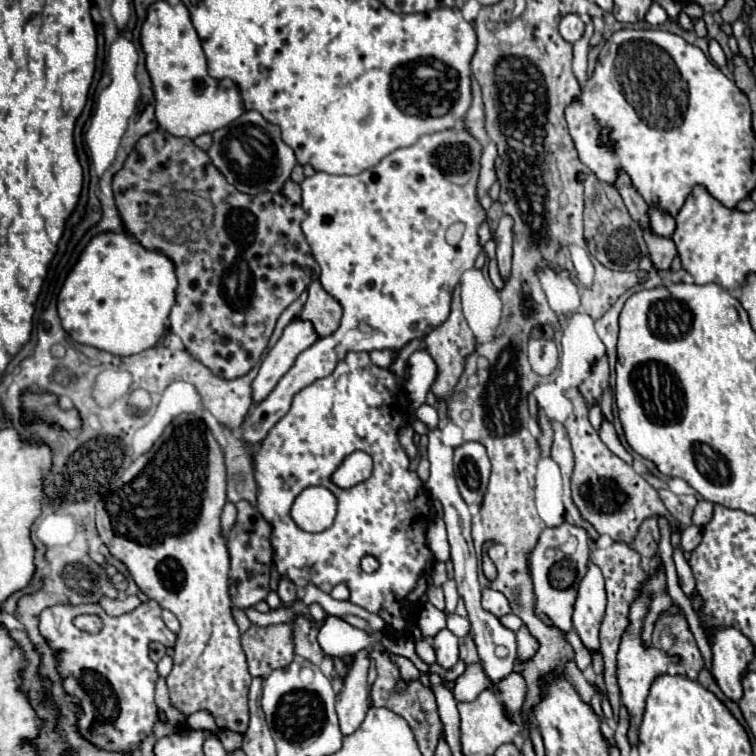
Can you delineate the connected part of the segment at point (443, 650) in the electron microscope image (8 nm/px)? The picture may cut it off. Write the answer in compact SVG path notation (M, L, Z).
M450 629L438 631L438 635L432 639L432 647L436 651L438 663L444 669L450 669L458 661L458 637Z

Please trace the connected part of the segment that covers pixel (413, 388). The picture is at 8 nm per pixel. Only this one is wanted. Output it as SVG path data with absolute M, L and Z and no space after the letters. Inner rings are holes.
M416 351L408 359L408 379L406 379L406 395L414 407L424 405L426 393L434 385L438 377L438 367L428 351Z

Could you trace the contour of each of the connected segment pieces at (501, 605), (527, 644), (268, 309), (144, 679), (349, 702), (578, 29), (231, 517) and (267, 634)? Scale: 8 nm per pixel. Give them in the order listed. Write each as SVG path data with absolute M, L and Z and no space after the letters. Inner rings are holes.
M484 589L482 591L482 607L490 613L494 613L496 617L502 617L506 613L510 613L510 603L508 599L500 593L500 591L494 591L494 589Z
M522 625L522 627L518 629L516 639L518 639L518 659L520 659L520 661L528 661L530 657L534 657L534 653L536 653L538 647L540 647L540 643L538 643L536 637L530 635L530 631L528 631L526 625Z
M156 129L134 145L132 153L124 161L124 167L114 175L112 189L118 213L128 233L134 235L146 249L162 251L176 265L178 291L168 329L182 339L186 351L196 361L206 365L220 379L238 379L246 375L260 361L280 313L302 295L312 279L318 279L318 263L312 257L310 245L300 229L302 219L306 219L306 211L300 201L300 185L288 179L280 193L240 193L234 185L226 183L226 177L210 163L208 153L196 147L192 139L174 137L164 129ZM182 189L206 189L210 201L214 203L214 221L198 241L178 245L154 235L150 223L156 217L160 201Z
M152 599L118 617L106 615L98 603L64 603L46 607L38 617L40 635L56 653L56 671L62 677L62 687L80 705L76 711L78 733L100 751L132 755L132 751L140 749L142 739L152 733L152 725L158 721L158 707L154 703L158 671L148 651L152 641L162 643L166 649L176 643L176 633L164 625L160 611L162 609ZM80 613L98 615L104 621L102 631L92 635L76 629L72 619Z
M362 649L354 655L354 663L350 667L350 673L340 687L338 699L336 699L336 715L340 721L342 735L354 733L368 711L368 667L370 667L370 653L368 649Z
M566 15L560 21L560 35L568 41L568 43L576 43L584 33L584 23L578 15Z
M226 503L222 509L222 517L220 517L222 537L228 537L228 531L232 529L234 521L236 521L236 507L234 507L234 503Z
M280 623L280 625L270 625L270 627L256 627L250 625L246 633L242 633L242 649L248 657L248 667L254 677L262 675L266 677L270 671L278 667L286 667L294 659L294 643L292 643L292 625L290 623Z

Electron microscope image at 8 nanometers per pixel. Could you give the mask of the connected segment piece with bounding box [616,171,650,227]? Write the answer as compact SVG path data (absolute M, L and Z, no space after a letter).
M618 171L616 189L618 189L620 197L624 199L624 205L628 207L632 219L634 219L638 225L648 227L648 225L650 225L650 223L648 223L648 213L646 213L648 205L646 205L646 201L642 199L642 195L638 195L638 191L632 187L630 177L628 177L624 171Z

